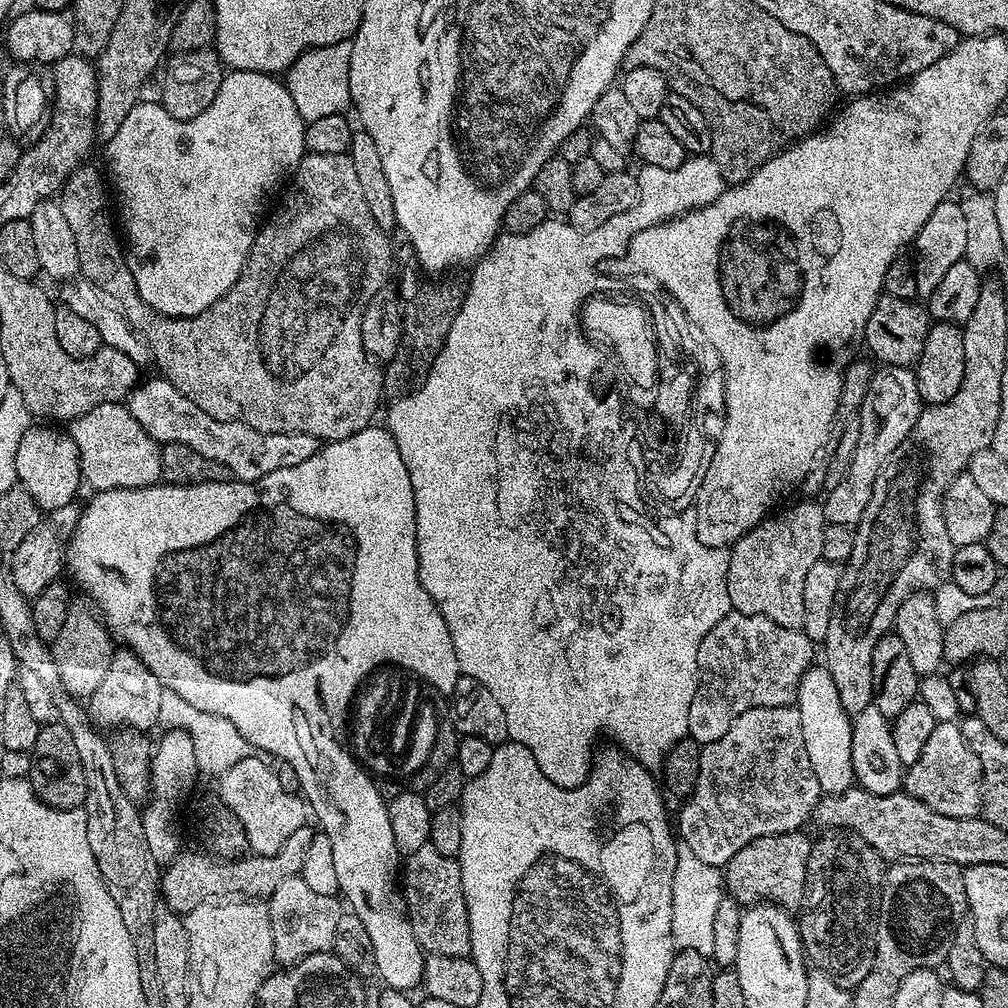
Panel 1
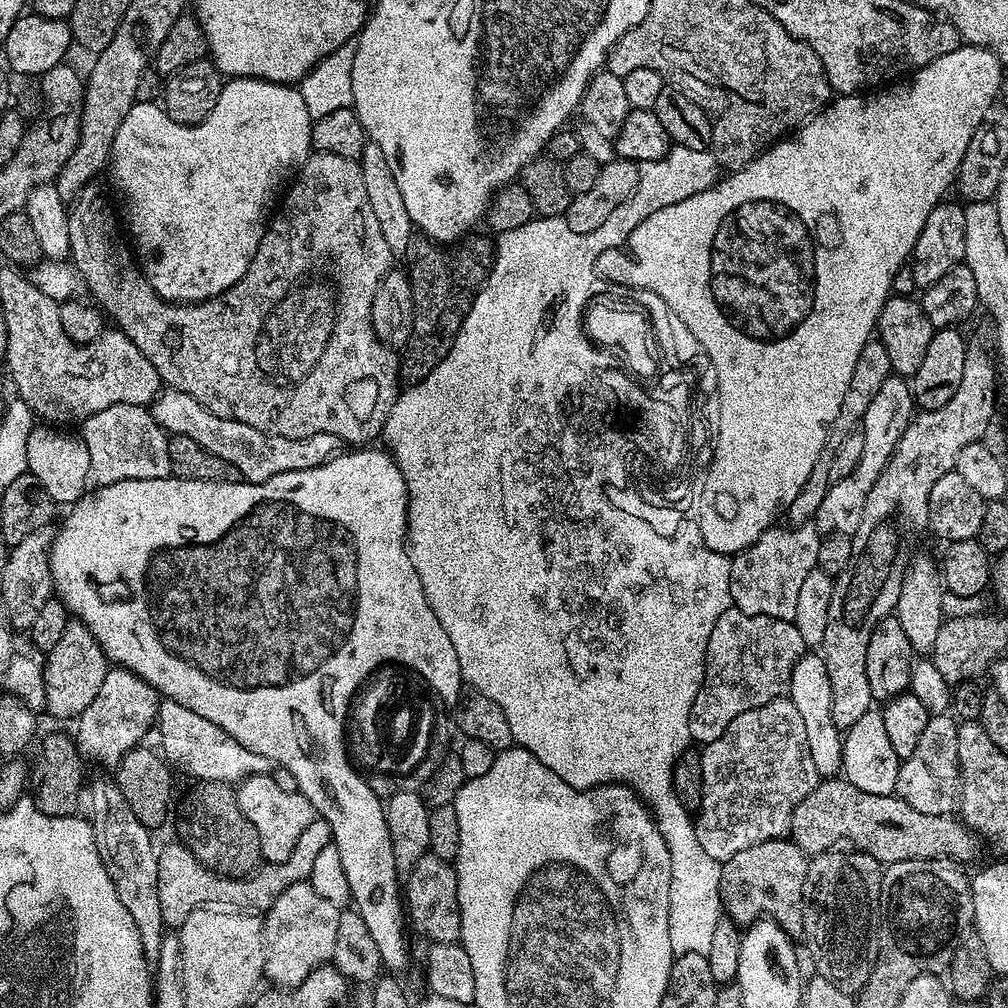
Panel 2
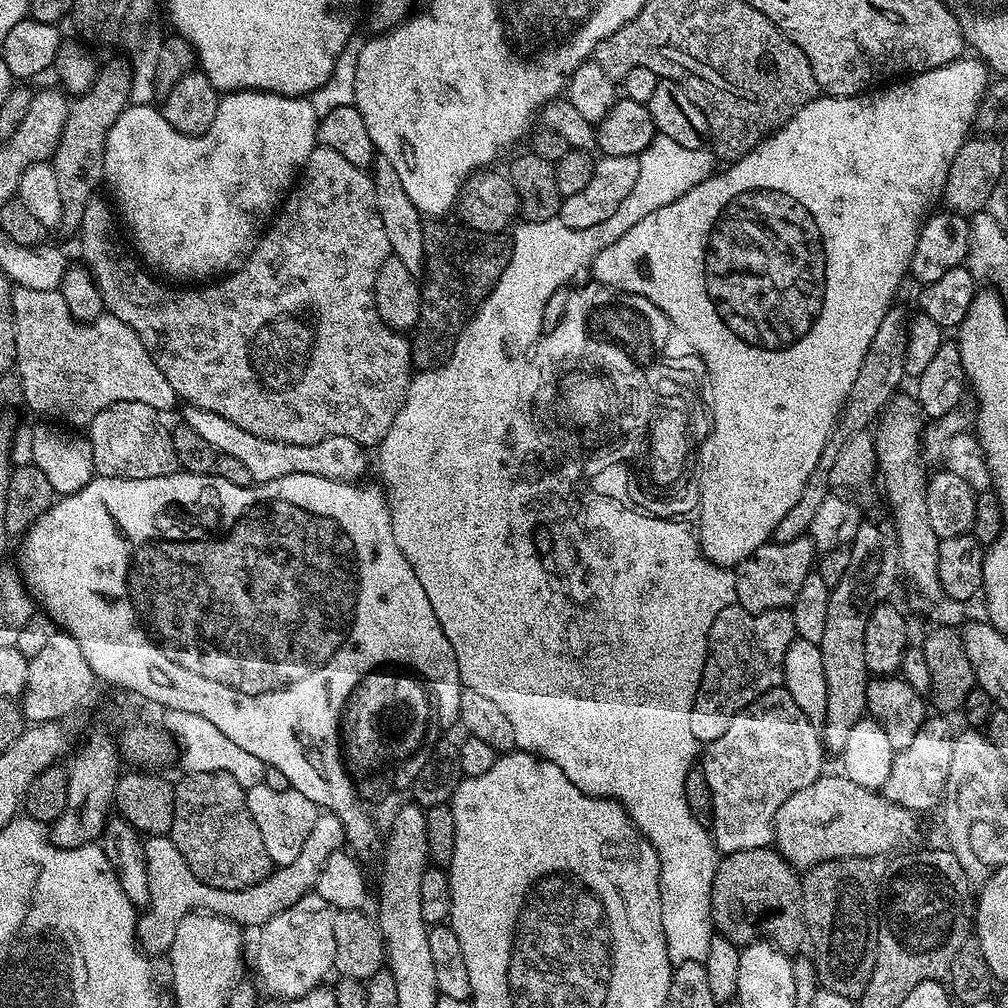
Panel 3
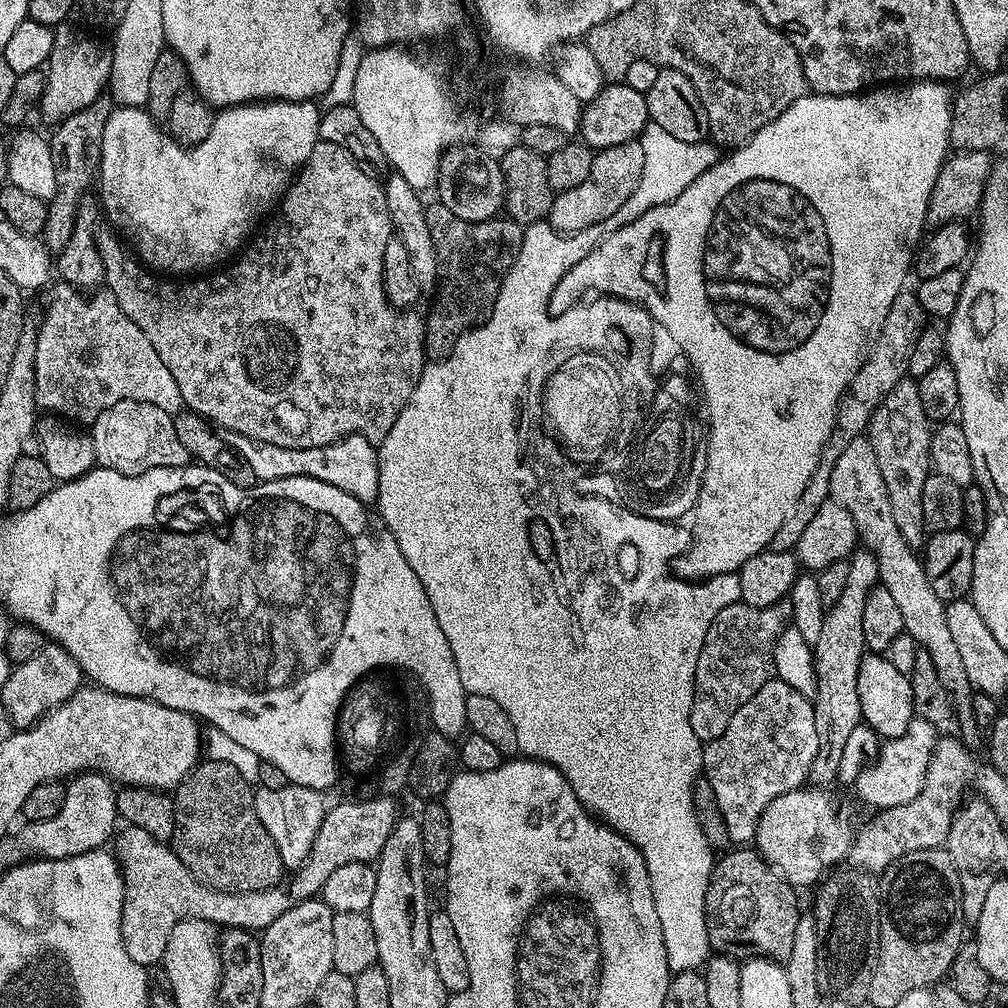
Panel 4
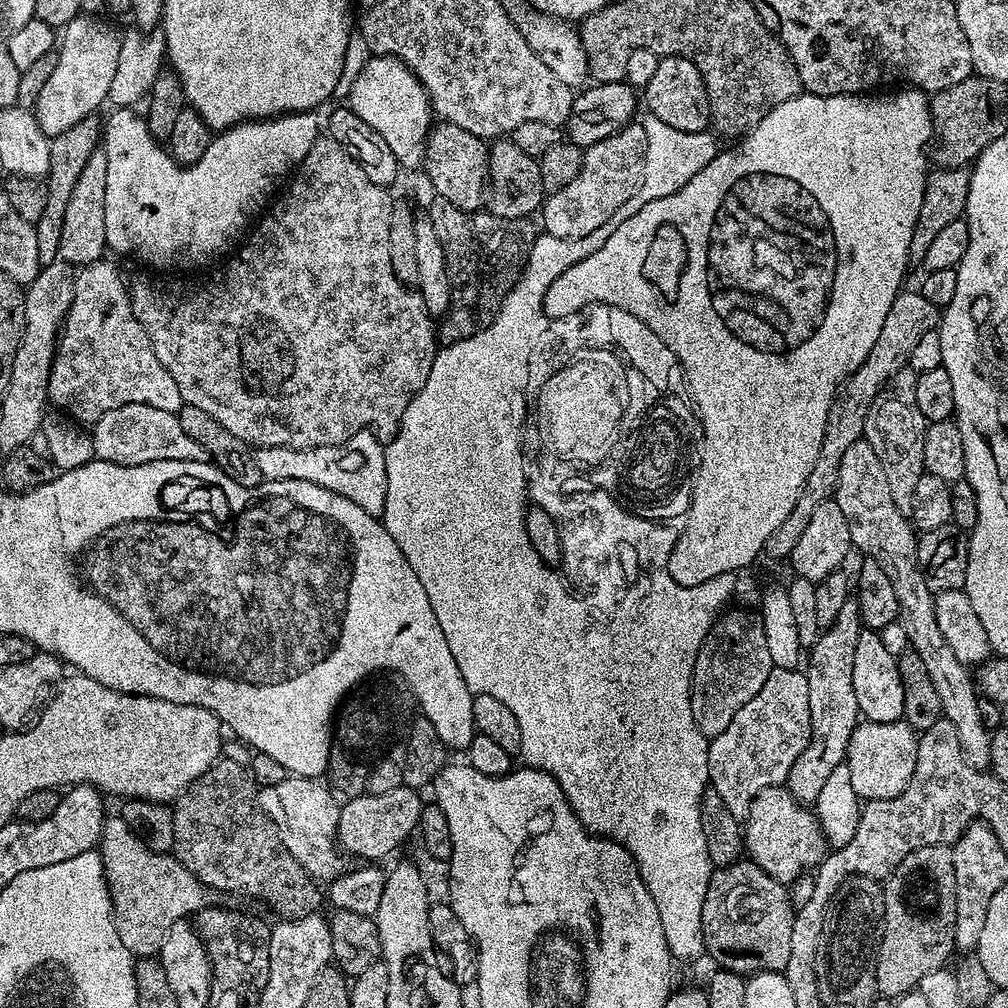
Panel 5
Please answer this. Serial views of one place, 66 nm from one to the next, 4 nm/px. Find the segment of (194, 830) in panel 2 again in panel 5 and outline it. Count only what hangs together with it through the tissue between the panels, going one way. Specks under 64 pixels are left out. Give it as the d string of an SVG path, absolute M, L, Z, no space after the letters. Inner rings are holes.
M221 758L199 778L177 796L172 808L174 818L174 846L172 852L194 878L198 878L209 889L220 892L233 892L236 896L249 896L269 904L280 920L297 920L303 916L315 916L321 911L322 888L317 881L282 846L282 838L271 818L260 808L258 787L249 769L227 758Z

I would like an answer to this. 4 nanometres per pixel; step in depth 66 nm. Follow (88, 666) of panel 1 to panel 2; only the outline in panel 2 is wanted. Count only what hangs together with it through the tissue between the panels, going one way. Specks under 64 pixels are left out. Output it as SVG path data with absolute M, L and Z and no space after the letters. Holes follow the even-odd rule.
M69 622L66 634L62 634L62 639L58 642L58 646L54 646L54 650L47 652L42 664L46 712L57 716L60 720L71 721L73 718L78 718L82 710L86 710L86 706L94 702L102 686L102 678L106 678L109 667L110 661L98 646L94 634L90 634L85 624Z

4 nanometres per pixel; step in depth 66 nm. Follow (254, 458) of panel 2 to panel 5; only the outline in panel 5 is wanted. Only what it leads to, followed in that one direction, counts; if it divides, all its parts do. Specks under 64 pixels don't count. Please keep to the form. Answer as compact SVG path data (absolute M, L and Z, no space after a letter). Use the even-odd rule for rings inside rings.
M372 432L354 434L345 444L317 448L270 446L256 448L256 461L265 480L301 480L314 482L334 494L342 494L354 506L362 506L366 514L383 517L386 506L385 445Z

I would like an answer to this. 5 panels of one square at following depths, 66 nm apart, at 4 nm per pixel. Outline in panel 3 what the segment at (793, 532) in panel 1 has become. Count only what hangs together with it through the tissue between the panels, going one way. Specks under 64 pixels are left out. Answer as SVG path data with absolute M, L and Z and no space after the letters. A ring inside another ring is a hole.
M800 537L794 542L769 542L744 559L735 569L736 601L741 608L751 613L762 613L767 609L791 607L799 587L813 571L816 547L809 537Z

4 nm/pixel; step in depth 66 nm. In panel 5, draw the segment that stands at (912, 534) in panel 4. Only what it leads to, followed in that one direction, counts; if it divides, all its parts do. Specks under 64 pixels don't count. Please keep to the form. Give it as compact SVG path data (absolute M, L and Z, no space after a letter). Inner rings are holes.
M909 368L892 375L875 396L864 419L863 439L866 439L877 455L889 481L894 503L905 514L911 513L915 487L918 486L920 478L926 474L922 451L928 421L919 410L915 397L917 378L918 374Z

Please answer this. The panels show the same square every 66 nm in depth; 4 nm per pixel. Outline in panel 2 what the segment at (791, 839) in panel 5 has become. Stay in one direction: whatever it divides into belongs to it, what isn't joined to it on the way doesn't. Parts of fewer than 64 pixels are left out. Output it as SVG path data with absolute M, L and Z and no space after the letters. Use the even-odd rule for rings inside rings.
M843 778L821 779L817 788L798 803L792 812L790 839L805 854L827 852L845 840L845 845L869 852L881 865L903 860L972 860L980 852L982 841L955 815L922 814L899 796L879 796L858 790Z

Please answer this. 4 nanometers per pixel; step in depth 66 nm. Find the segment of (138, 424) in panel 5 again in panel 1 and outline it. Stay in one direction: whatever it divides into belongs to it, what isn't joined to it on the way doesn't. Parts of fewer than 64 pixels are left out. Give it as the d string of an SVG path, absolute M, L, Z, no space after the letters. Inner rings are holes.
M123 403L94 406L77 420L71 421L70 435L78 448L80 474L85 485L96 492L115 488L145 488L161 483L161 445L146 434Z

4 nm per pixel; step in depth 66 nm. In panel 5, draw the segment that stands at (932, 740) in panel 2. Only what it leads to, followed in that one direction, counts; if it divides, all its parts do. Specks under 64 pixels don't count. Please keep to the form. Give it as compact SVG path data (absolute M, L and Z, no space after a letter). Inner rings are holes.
M903 718L885 724L873 720L857 723L846 757L854 794L864 802L889 800L902 794L914 774L917 741L916 729Z

